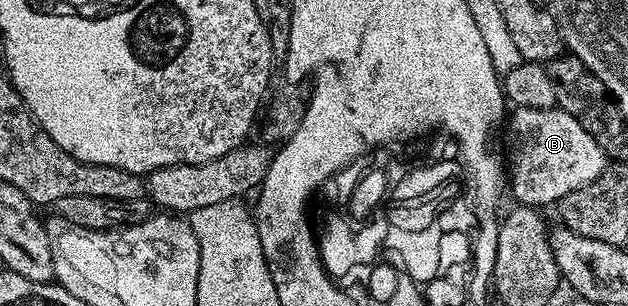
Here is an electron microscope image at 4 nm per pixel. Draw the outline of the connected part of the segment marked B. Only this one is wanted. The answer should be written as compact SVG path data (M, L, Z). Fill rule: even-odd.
M517 107L507 116L506 127L507 123L509 167L507 163L506 171L512 174L512 195L517 204L537 209L544 209L547 203L559 204L566 193L590 185L590 181L606 170L606 156L598 141L570 113Z

